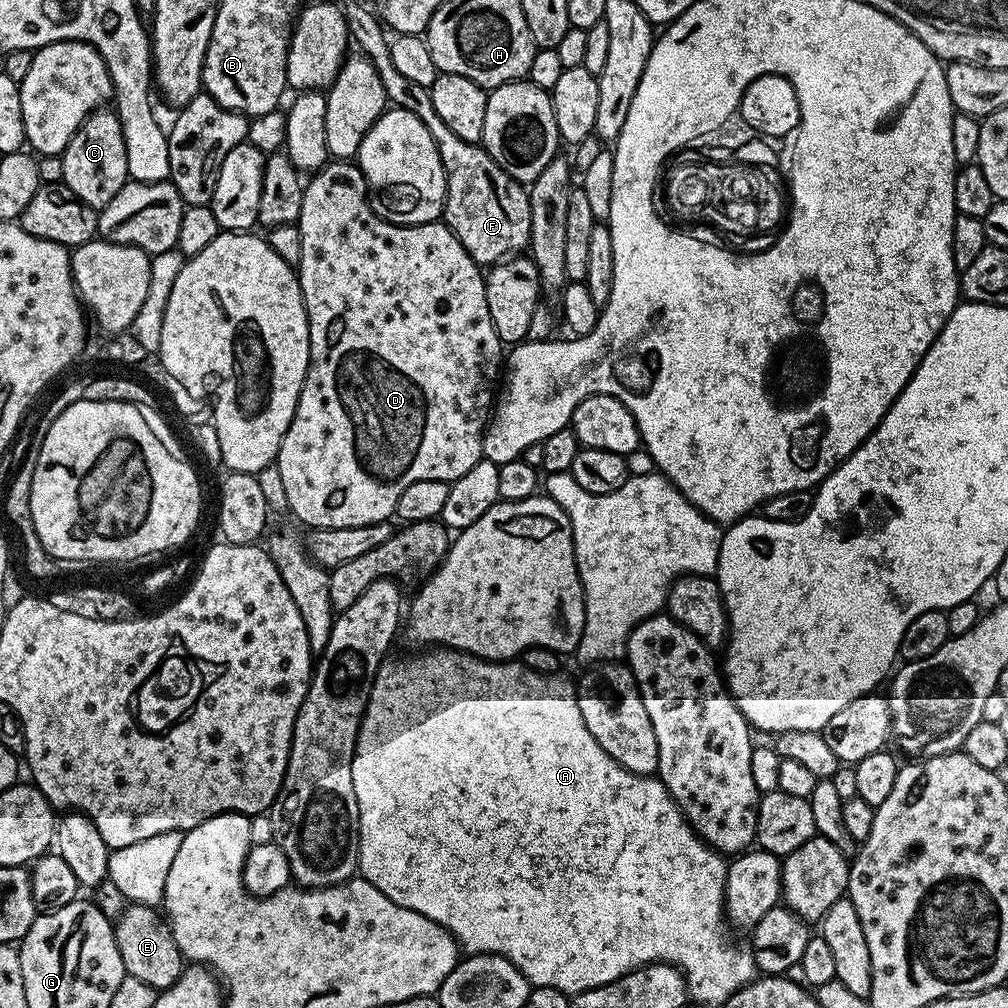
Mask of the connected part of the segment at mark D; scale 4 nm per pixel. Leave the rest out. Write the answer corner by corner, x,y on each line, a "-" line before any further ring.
329,162
313,175
316,177
312,181
307,181
304,184
302,210
300,211
300,219
298,221
298,227
302,234
302,258
298,265
298,275
300,278
300,289
304,295
306,314
308,315
308,373
300,391
296,413
286,430
286,434
282,438
280,452
274,461
274,466
282,474
282,482
286,485
286,498
288,499
290,512
293,512
302,523
308,524
304,526
307,526
309,529
364,526
373,524
376,521
387,521
396,511
399,495
402,494
403,490
406,490
407,486
410,486
410,482
418,482
419,480
446,480
451,482
462,478
462,474
466,474
466,470
470,470
470,466
477,464
484,455
484,430
488,426
490,413
494,408
494,392
492,396
492,387
495,384
497,387
498,381
502,376
502,352
500,356
502,345
498,334
494,330
494,322
490,318
490,306
486,306
486,286
484,285
486,276
482,271
481,265
476,264
474,258
470,258
470,254
466,254
466,246
462,246
462,242
458,242
456,235
443,222
433,222
430,224
397,222
397,224
391,224
390,221
383,220
380,216
375,216
372,213
371,206
364,201
364,192
360,189
362,186
365,187
366,184
363,172
356,166
352,166
349,172
340,172
339,167
341,168
339,163

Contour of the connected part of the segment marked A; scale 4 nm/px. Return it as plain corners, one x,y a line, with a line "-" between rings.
436,646
436,647
433,647
433,648
432,648
432,649
431,649
431,650
420,650
420,651
417,651
417,652
420,652
420,653
418,653
418,654
417,654
417,656
408,656
408,657
406,657
406,658
405,658
405,660
392,660
392,659
389,659
389,660
388,660
388,661
387,661
387,662
385,662
385,663
383,663
383,664
381,664
381,666
380,666
380,668
379,668
379,670
378,670
378,671
377,671
377,672
376,672
376,676
375,676
375,678
374,678
374,679
372,679
372,689
371,689
371,690
370,690
370,694
369,694
369,695
368,695
368,705
367,705
367,706
366,706
366,710
365,710
365,711
364,711
364,717
362,717
362,718
361,718
361,720
360,720
360,729
359,729
359,730
358,730
358,734
357,734
357,735
356,735
356,752
355,752
355,753
354,753
354,755
353,755
353,756
352,756
352,777
353,777
353,778
354,778
354,794
355,794
355,795
356,795
356,801
357,801
357,802
358,802
358,822
359,822
359,823
360,823
360,862
359,862
359,865
358,865
358,872
359,872
359,875
360,875
360,876
361,876
361,877
363,877
363,879
366,879
366,880
368,880
368,881
369,881
369,882
371,882
371,883
372,883
372,885
373,885
373,886
374,886
374,887
376,887
376,888
377,888
377,889
378,889
378,890
382,890
382,894
386,894
386,898
390,898
390,902
394,902
394,903
395,903
395,904
397,904
397,905
398,905
398,906
402,906
402,907
403,907
403,908
409,908
409,909
410,909
410,910
414,910
414,911
415,911
415,912
417,912
417,913
418,913
418,914
422,914
422,915
423,915
423,916
425,916
425,917
426,917
426,918
430,918
430,919
431,919
431,920
433,920
433,921
434,921
434,922
438,922
438,923
439,923
439,924
441,924
441,926
443,926
443,928
444,928
444,929
446,929
446,930
447,930
447,932
448,932
448,933
449,933
449,934
450,934
450,935
452,935
452,936
454,936
454,937
455,937
455,938
456,938
456,943
457,943
457,944
459,944
459,945
460,945
460,947
461,947
461,949
463,949
463,951
464,951
464,952
465,952
465,953
468,953
468,954
473,954
473,953
492,953
492,954
494,954
494,955
502,955
502,956
505,956
505,958
506,958
506,959
508,959
508,960
509,960
509,961
510,961
510,962
512,962
512,963
513,963
513,964
514,964
514,966
516,966
516,967
517,967
517,968
518,968
518,970
520,970
520,971
521,971
521,972
522,972
522,974
524,974
524,975
525,975
525,978
526,978
526,979
528,979
528,981
529,981
529,983
530,983
530,984
531,984
531,985
532,985
532,986
535,986
535,987
536,987
536,988
537,988
537,989
540,989
540,990
547,990
547,989
549,989
549,988
553,988
553,989
554,989
554,990
558,990
558,991
559,991
559,992
563,992
563,993
565,993
565,994
575,994
575,993
577,993
577,992
585,992
585,991
586,991
586,990
590,990
590,989
591,989
591,988
597,988
597,987
598,987
598,986
602,986
602,985
603,985
603,984
609,984
609,983
610,983
610,982
614,982
614,981
615,981
615,980
616,980
616,979
618,979
618,978
619,978
619,976
625,976
625,974
627,974
627,972
632,972
632,971
633,971
633,970
635,970
635,969
636,969
636,968
638,968
638,967
641,967
641,966
643,966
643,965
645,965
645,964
659,964
659,963
662,963
662,964
670,964
670,965
672,965
672,967
673,967
673,968
678,968
678,969
680,969
680,971
681,971
681,972
683,972
683,974
684,974
684,983
685,983
685,984
687,984
687,985
688,985
688,994
689,994
689,997
691,997
691,999
692,999
692,1000
693,1000
693,1001
695,1001
695,1000
697,1000
697,1002
698,1002
698,1003
700,1003
700,1004
716,1004
716,1006
722,1006
722,1005
723,1005
723,1004
725,1004
725,1002
727,1002
727,1001
728,1001
728,999
729,999
729,998
731,998
731,997
732,997
732,996
733,996
733,995
734,995
734,993
736,993
736,992
737,992
737,990
739,990
739,988
745,988
745,986
746,986
746,985
748,985
748,984
750,984
750,983
752,983
752,981
753,981
753,980
755,980
755,979
757,979
757,976
758,976
758,969
757,969
757,966
756,966
756,963
755,963
755,962
754,962
754,958
753,958
753,957
752,957
752,953
751,953
751,951
749,951
749,949
748,949
748,948
747,948
747,947
744,947
744,948
739,948
739,946
738,946
738,945
736,945
736,944
728,944
728,932
727,932
727,930
726,930
726,929
724,929
724,924
725,924
725,925
726,925
726,913
725,913
725,911
724,911
724,883
725,883
725,882
726,882
726,878
727,878
727,877
728,877
728,864
727,864
727,863
726,863
726,860
725,860
725,857
724,857
724,856
723,856
723,855
721,855
721,853
719,853
719,852
717,852
717,851
716,851
716,849
714,849
714,848
709,848
709,847
708,847
708,845
707,845
707,844
705,844
705,843
704,843
704,841
703,841
703,840
701,840
701,839
700,839
700,837
699,837
699,836
697,836
697,835
696,835
696,832
695,832
695,831
694,831
694,830
693,830
693,829
692,829
692,827
691,827
691,826
690,826
690,825
689,825
689,824
688,824
688,822
687,822
687,820
685,820
685,819
684,819
684,816
683,816
683,814
682,814
682,813
681,813
681,812
680,812
680,807
678,807
678,805
676,805
676,803
675,803
675,802
674,802
674,798
673,798
673,797
672,797
672,795
671,795
671,794
669,794
669,792
668,792
668,791
667,791
667,790
666,790
666,786
665,786
665,785
664,785
664,784
663,784
663,783
662,783
662,782
661,782
661,781
660,781
660,779
659,779
659,778
657,778
657,777
656,777
656,776
655,776
655,775
650,775
650,776
639,776
639,775
638,775
638,774
634,774
634,773
633,773
633,772
631,772
631,771
630,771
630,770
626,770
626,769
625,769
625,768
624,768
624,767
622,767
622,766
621,766
621,764
619,764
619,763
618,763
618,762
614,762
614,758
610,758
610,754
606,754
606,750
602,750
602,746
598,746
598,742
594,742
594,734
590,734
590,730
586,730
586,722
582,722
582,714
581,714
581,713
580,713
580,711
579,711
579,710
578,710
578,698
577,698
577,697
576,697
576,685
575,685
575,683
573,683
573,681
572,681
572,680
571,680
571,679
570,679
570,680
569,680
569,681
568,681
568,680
563,680
563,678
562,678
562,677
563,677
563,675
560,675
560,674
553,674
553,675
551,675
551,676
543,676
543,675
542,675
542,674
538,674
538,673
537,673
537,672
535,672
535,671
534,671
534,670
530,670
530,669
529,669
529,668
527,668
527,666
525,666
525,664
523,664
523,662
497,662
497,661
494,661
494,660
484,660
484,659
483,659
483,658
481,658
481,656
471,656
471,654
469,654
469,652
457,652
457,651
456,651
456,649
455,649
455,648
445,648
445,647
443,647
443,646

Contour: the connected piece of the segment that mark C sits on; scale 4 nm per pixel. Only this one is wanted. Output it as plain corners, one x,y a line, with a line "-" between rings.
97,110
89,114
70,138
60,161
64,171
63,184
74,190
86,206
97,210
105,208
110,198
114,198
114,194
118,194
118,190
130,180
126,166
126,138
122,138
120,118
115,111

